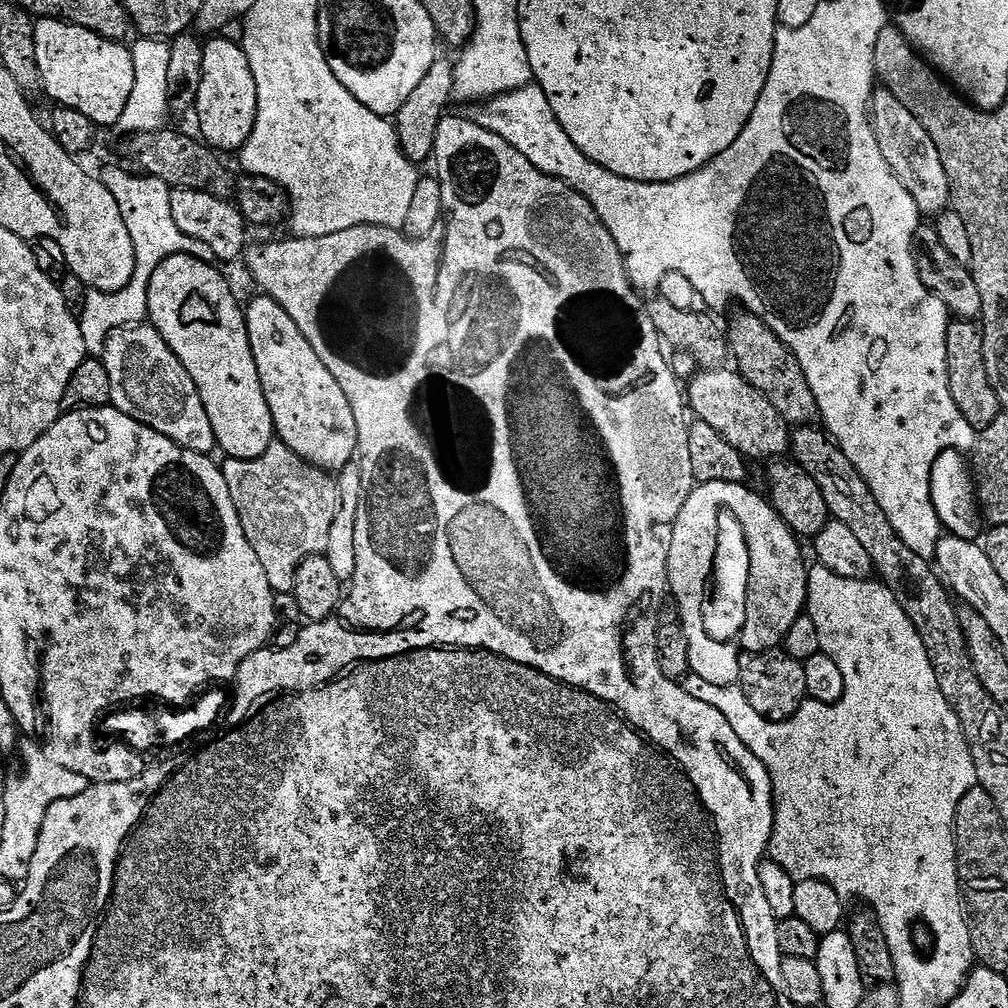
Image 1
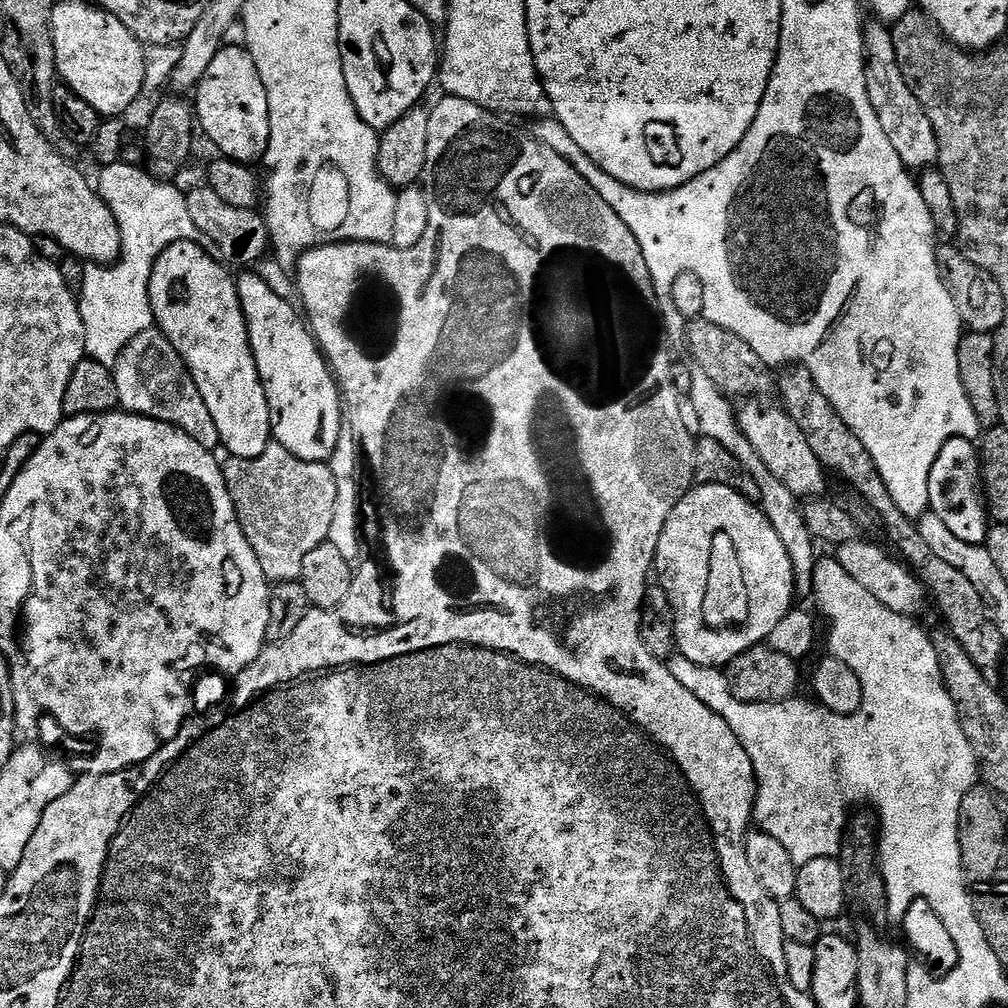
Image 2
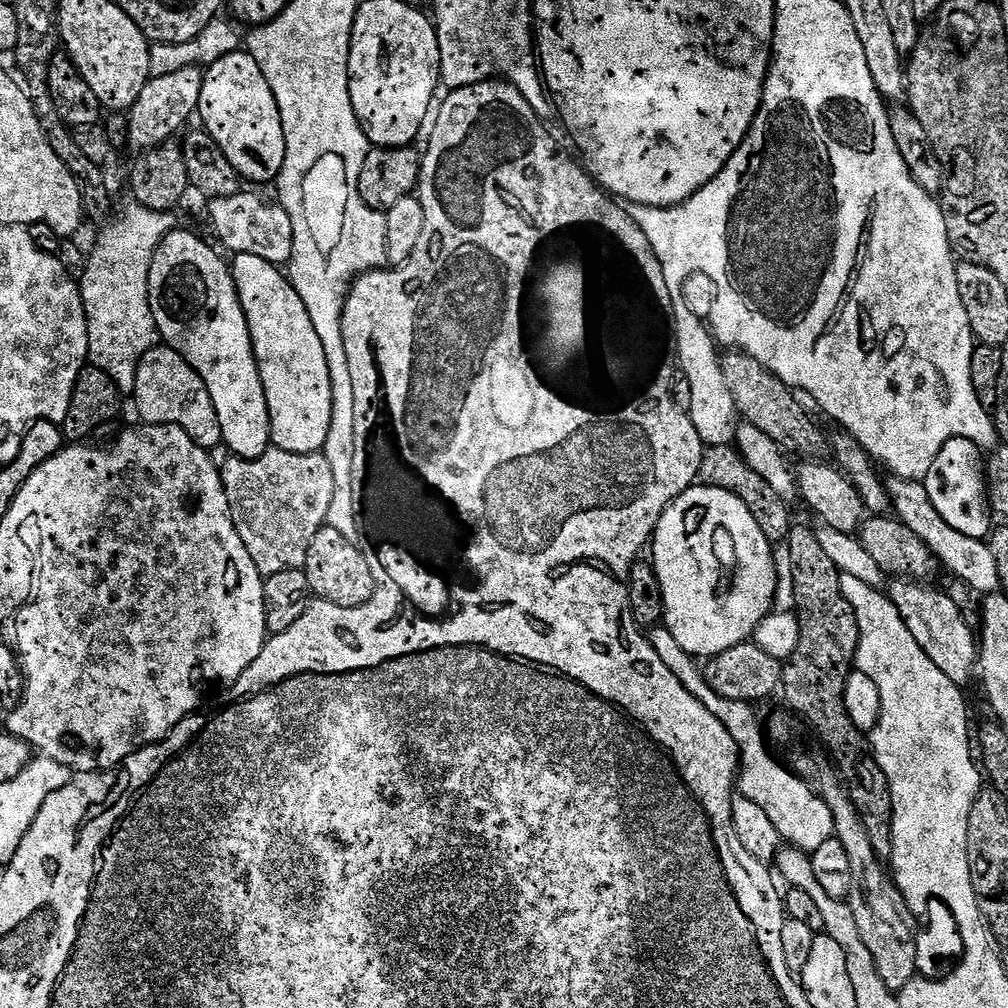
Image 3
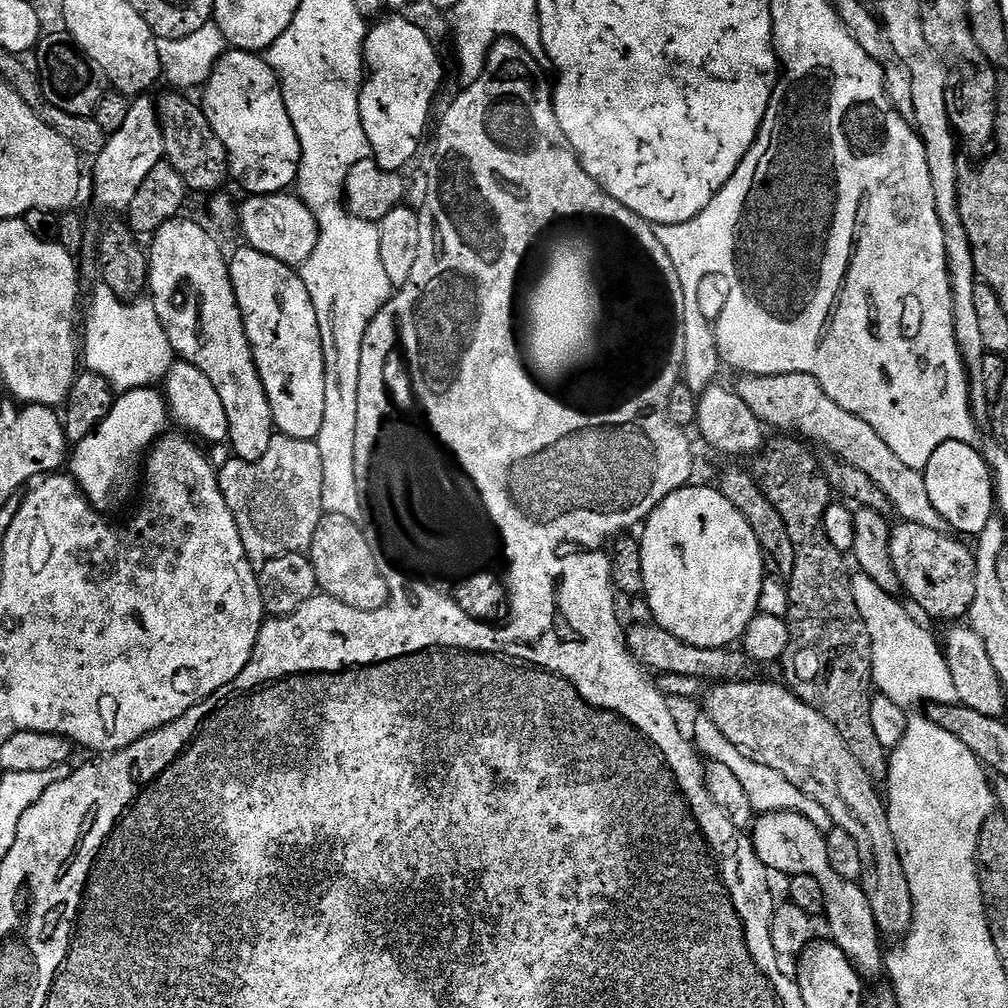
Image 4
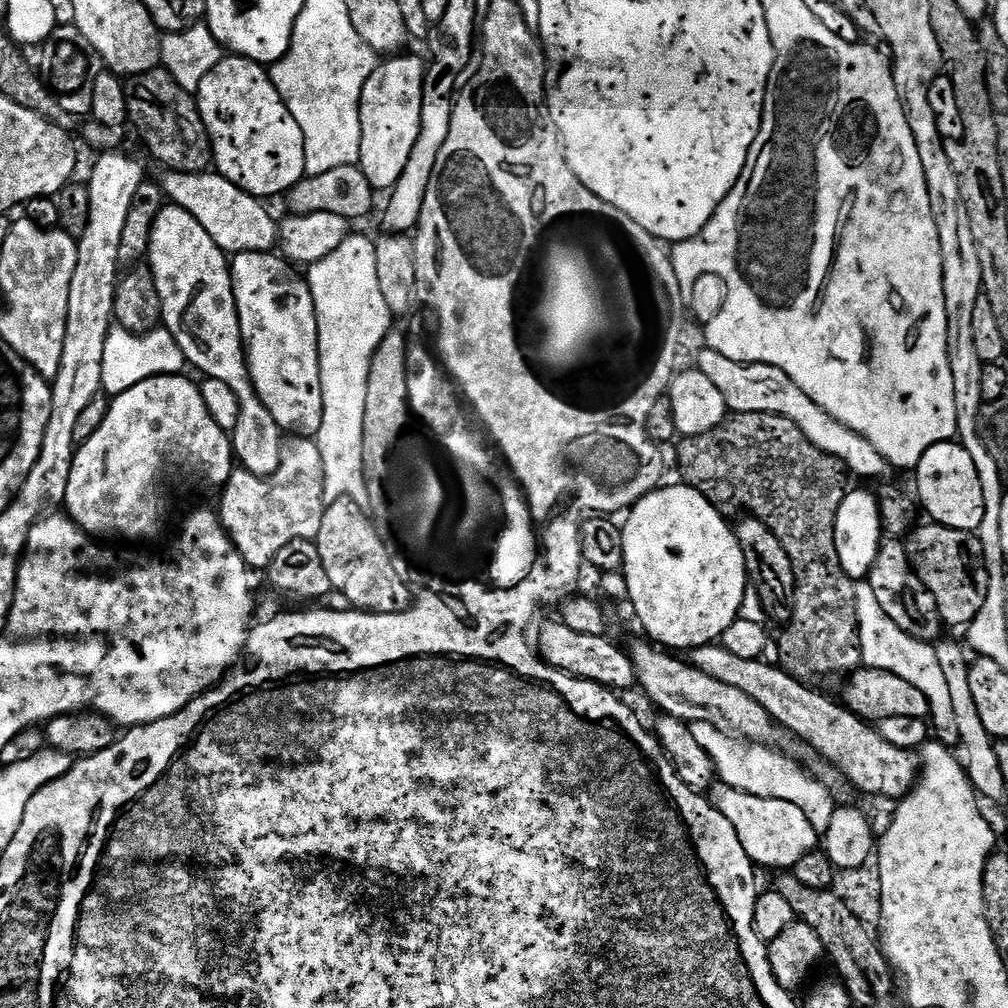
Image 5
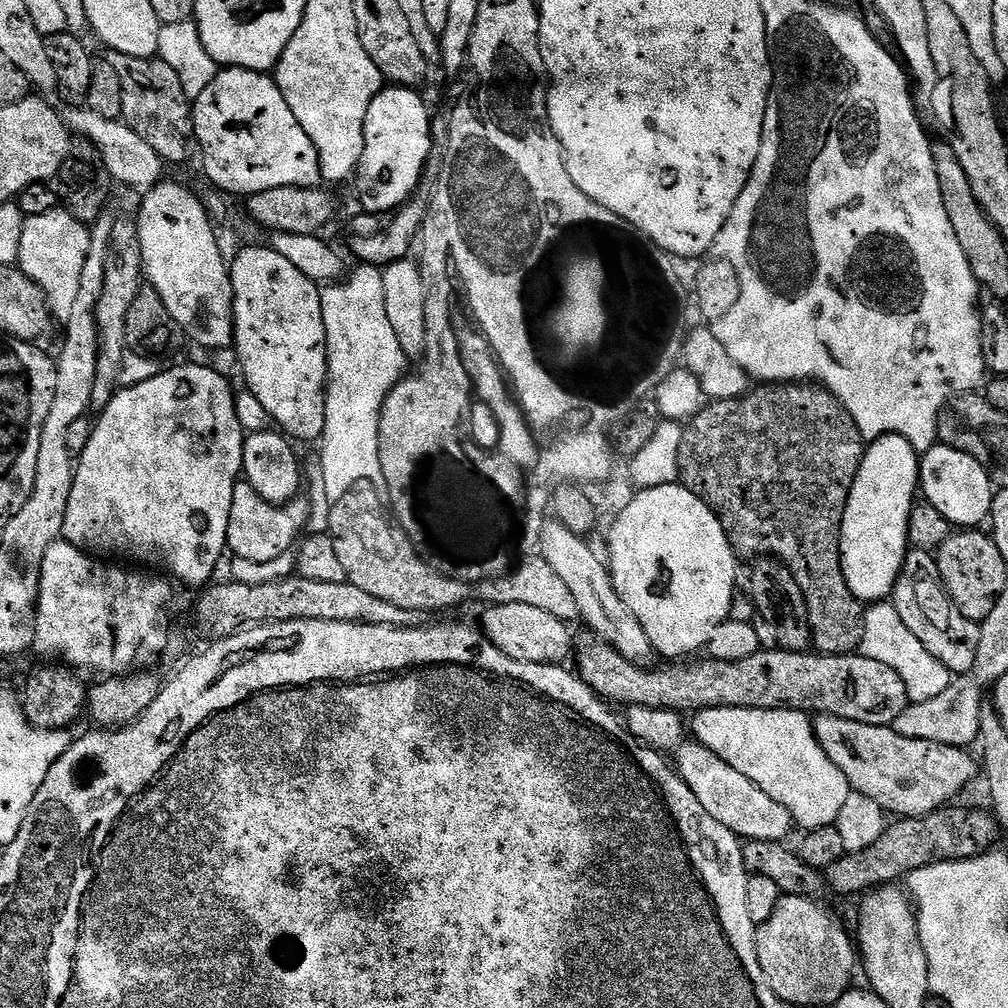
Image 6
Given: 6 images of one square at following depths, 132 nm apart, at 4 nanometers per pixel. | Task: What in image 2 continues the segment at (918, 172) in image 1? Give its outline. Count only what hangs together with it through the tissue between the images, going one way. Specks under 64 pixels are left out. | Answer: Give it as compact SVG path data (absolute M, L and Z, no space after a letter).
M869 23L864 30L864 73L866 74L866 94L874 114L878 114L878 123L882 126L890 146L898 150L905 168L909 170L928 170L938 161L938 138L934 138L934 126L922 110L922 102L914 98L902 70L898 70L898 54L894 54L894 38L891 27Z

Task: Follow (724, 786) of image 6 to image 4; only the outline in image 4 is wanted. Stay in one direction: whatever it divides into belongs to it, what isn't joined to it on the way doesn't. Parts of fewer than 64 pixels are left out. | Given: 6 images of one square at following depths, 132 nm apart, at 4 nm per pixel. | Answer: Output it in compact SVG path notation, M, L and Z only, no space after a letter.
M765 812L755 817L750 828L750 839L758 858L769 873L781 872L784 878L802 874L818 878L818 883L822 885L822 894L826 897L824 916L828 920L829 930L832 931L832 943L840 947L846 958L850 958L861 977L869 978L868 976L876 976L879 972L881 975L886 968L886 952L885 949L880 949L882 933L874 922L874 910L870 910L870 900L860 889L859 883L842 878L830 866L825 833L820 832L814 822L797 812Z

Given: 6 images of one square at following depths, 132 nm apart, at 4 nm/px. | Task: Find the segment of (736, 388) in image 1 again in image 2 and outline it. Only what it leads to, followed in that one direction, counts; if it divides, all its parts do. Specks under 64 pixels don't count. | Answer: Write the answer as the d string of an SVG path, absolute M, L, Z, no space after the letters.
M748 402L744 409L740 408L738 417L742 434L750 440L763 464L798 498L820 498L828 488L829 473L818 462L814 450L810 450L810 442L806 442L806 434L798 430L798 426L788 417L783 407L764 409L760 402Z

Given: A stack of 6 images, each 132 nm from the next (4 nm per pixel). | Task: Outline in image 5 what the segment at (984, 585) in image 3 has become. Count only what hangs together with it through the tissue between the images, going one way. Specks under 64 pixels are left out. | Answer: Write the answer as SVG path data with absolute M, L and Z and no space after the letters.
M705 347L700 356L698 368L702 374L710 378L722 392L725 402L733 413L745 412L746 414L778 414L782 418L790 418L818 450L822 450L838 458L844 463L845 469L853 477L856 476L884 476L890 472L890 465L886 458L862 438L850 426L838 422L838 418L832 418L786 374L786 370L778 370L778 366L766 366L765 364L743 364L726 358L726 354L718 354L713 348Z

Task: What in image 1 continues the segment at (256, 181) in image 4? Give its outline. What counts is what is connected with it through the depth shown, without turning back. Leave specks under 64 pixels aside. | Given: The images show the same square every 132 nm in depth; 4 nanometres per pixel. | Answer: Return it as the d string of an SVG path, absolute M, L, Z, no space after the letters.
M219 38L209 39L205 43L202 82L196 91L195 112L196 120L200 123L199 135L208 147L220 154L236 154L244 147L254 130L258 114L258 86L254 82L254 70L250 70L248 53L241 45Z

